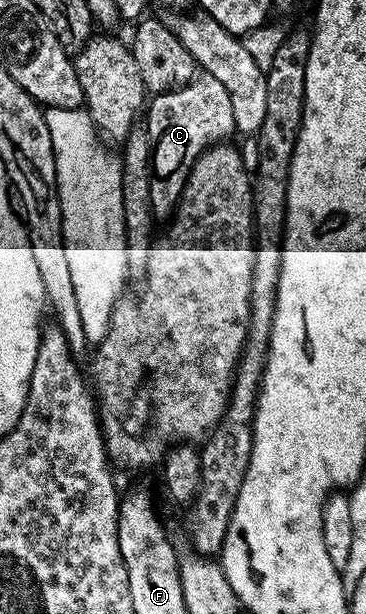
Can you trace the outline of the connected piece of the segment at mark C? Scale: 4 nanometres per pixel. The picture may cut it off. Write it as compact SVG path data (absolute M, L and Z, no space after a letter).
M200 73L186 86L155 96L147 104L146 119L147 115L148 136L152 138L150 205L153 216L168 217L175 212L196 158L209 147L225 142L228 134L236 131L234 109L230 109L230 93L226 93L222 81Z

